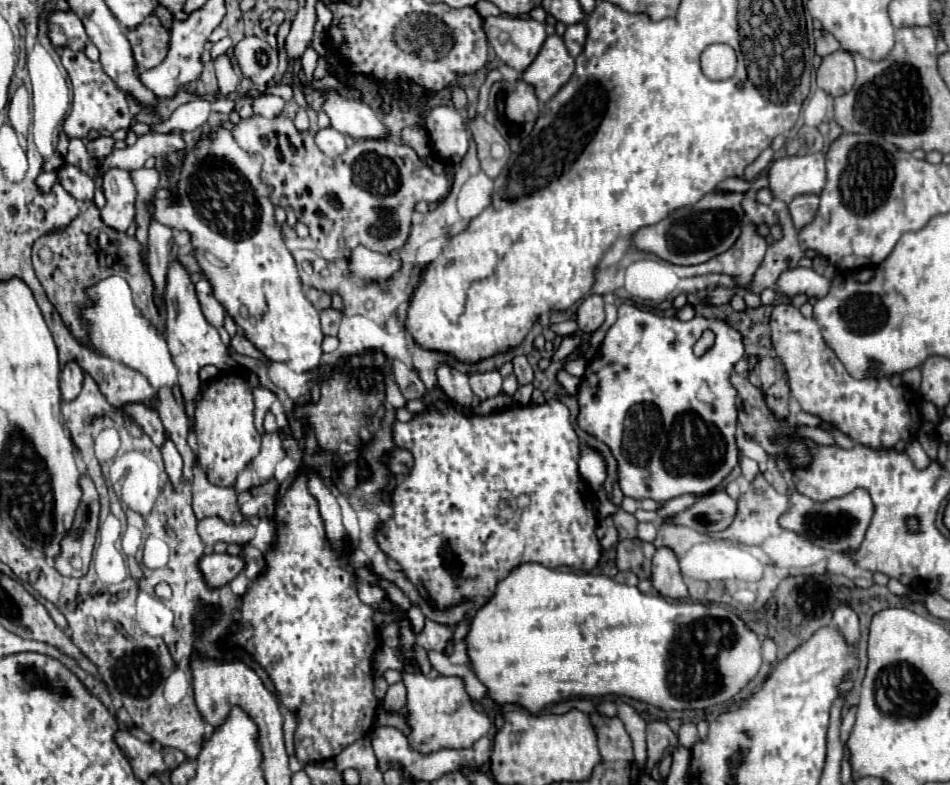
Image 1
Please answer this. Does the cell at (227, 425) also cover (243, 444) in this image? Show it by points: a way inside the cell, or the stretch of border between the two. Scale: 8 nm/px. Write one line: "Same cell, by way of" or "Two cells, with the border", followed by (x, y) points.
Same cell, by way of (233, 431), (244, 444)

